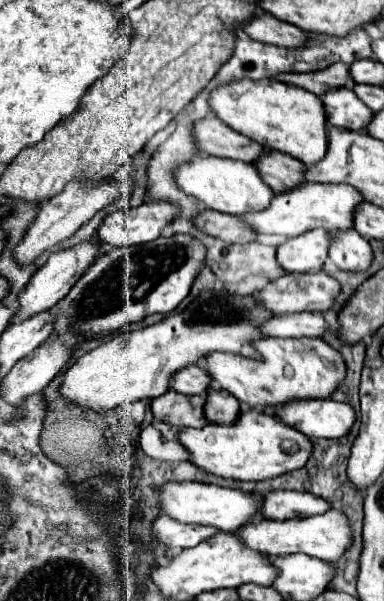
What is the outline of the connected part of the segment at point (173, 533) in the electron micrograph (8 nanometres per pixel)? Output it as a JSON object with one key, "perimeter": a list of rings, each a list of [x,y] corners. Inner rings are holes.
{"perimeter":[[[161,514],[155,520],[151,532],[159,542],[163,542],[169,548],[189,548],[211,538],[215,534],[215,528],[207,528],[199,524],[183,524],[183,522],[171,520],[171,516]]]}

